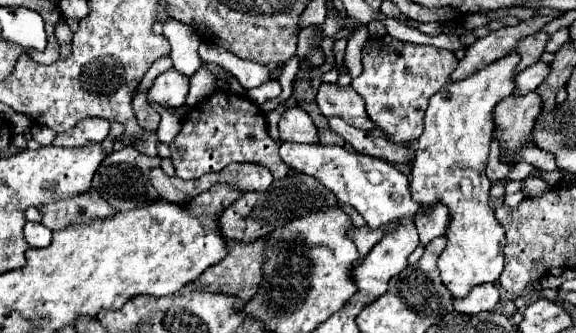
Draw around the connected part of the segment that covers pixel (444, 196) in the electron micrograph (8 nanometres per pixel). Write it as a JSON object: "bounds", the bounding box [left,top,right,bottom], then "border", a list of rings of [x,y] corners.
{"bounds":[410,54,518,298],"border":[[[508,54],[462,82],[446,84],[430,98],[424,118],[426,126],[416,140],[410,192],[420,206],[438,202],[450,212],[450,222],[444,232],[446,246],[438,258],[438,270],[454,298],[464,298],[478,284],[496,282],[504,268],[502,248],[506,234],[488,204],[492,182],[486,178],[484,168],[494,132],[492,110],[514,92],[514,66],[518,62],[518,54]]]}

